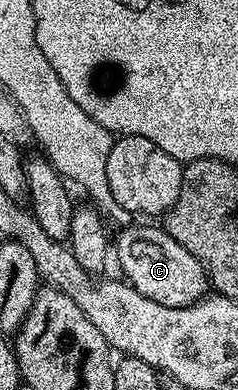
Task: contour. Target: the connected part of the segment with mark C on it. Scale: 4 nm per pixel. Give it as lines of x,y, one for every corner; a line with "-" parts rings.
132,222
118,229
119,237
113,240
113,256
119,259
122,279
137,290
137,294
145,294
145,298
153,298
153,302
161,302
161,306
180,308
197,303
209,292
209,270
170,236
166,227
154,228
151,222

